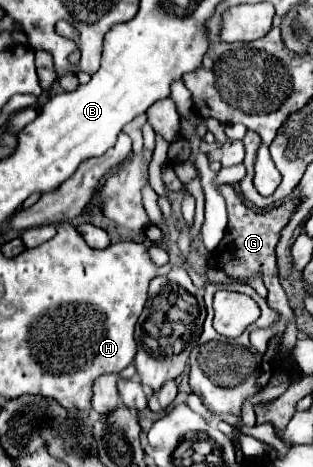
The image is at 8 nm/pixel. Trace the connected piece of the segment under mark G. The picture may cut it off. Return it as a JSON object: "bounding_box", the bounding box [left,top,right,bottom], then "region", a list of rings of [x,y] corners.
{"bounding_box":[215,184,295,354],"region":[[[223,184],[219,186],[219,192],[225,196],[227,200],[227,212],[229,212],[229,226],[225,231],[225,236],[220,242],[217,250],[215,251],[215,258],[218,261],[218,253],[222,253],[224,250],[230,250],[232,255],[235,256],[233,262],[227,262],[222,264],[222,269],[227,272],[227,276],[233,276],[237,280],[245,280],[245,278],[253,278],[261,272],[261,278],[269,290],[269,296],[267,296],[267,304],[269,308],[273,308],[277,314],[279,314],[279,322],[273,322],[271,328],[257,328],[251,332],[251,340],[253,340],[253,346],[265,354],[267,350],[267,342],[273,338],[273,336],[283,336],[285,332],[285,324],[289,318],[293,318],[293,310],[289,308],[287,304],[287,296],[279,284],[279,276],[277,276],[277,266],[275,266],[275,246],[279,242],[279,236],[281,236],[281,230],[283,226],[289,222],[289,216],[295,212],[295,200],[289,200],[285,204],[281,204],[279,208],[273,208],[273,210],[267,210],[267,212],[255,212],[251,208],[247,208],[243,204],[243,200],[237,196],[237,192],[233,190],[233,186],[229,184]]]}

